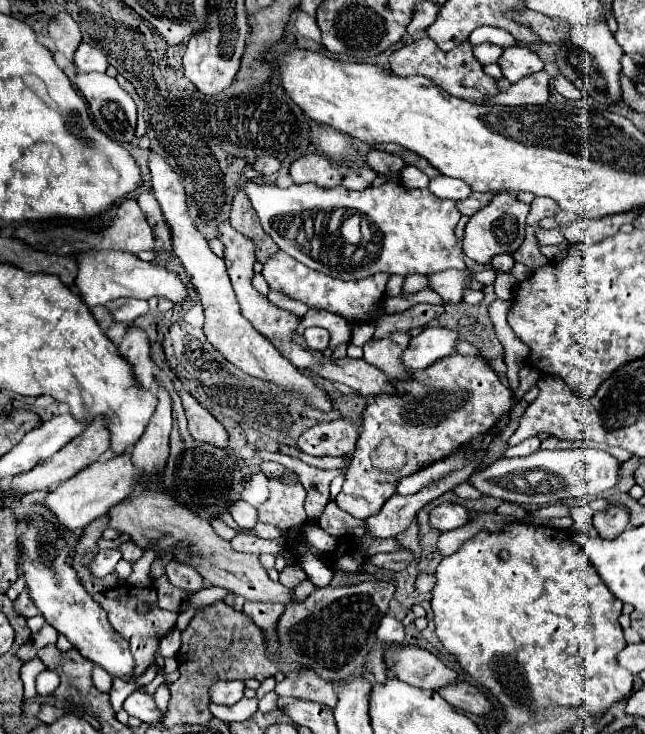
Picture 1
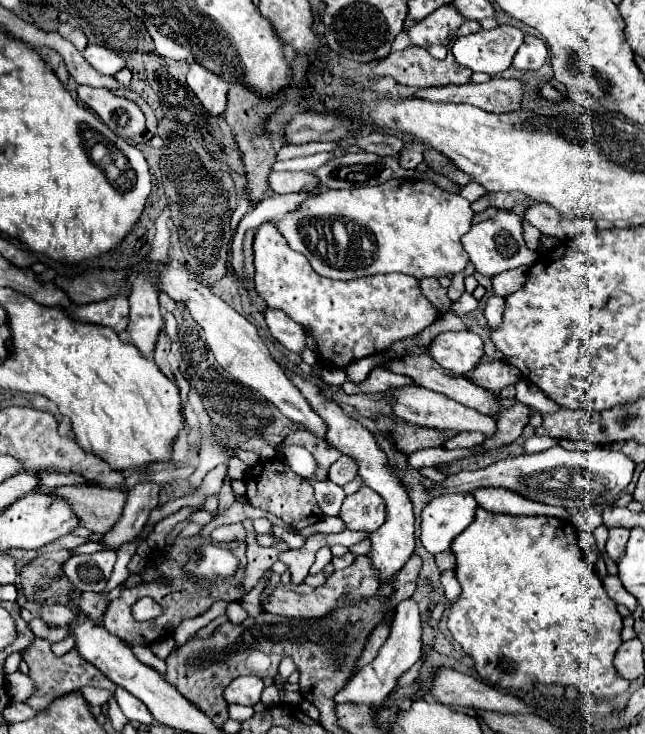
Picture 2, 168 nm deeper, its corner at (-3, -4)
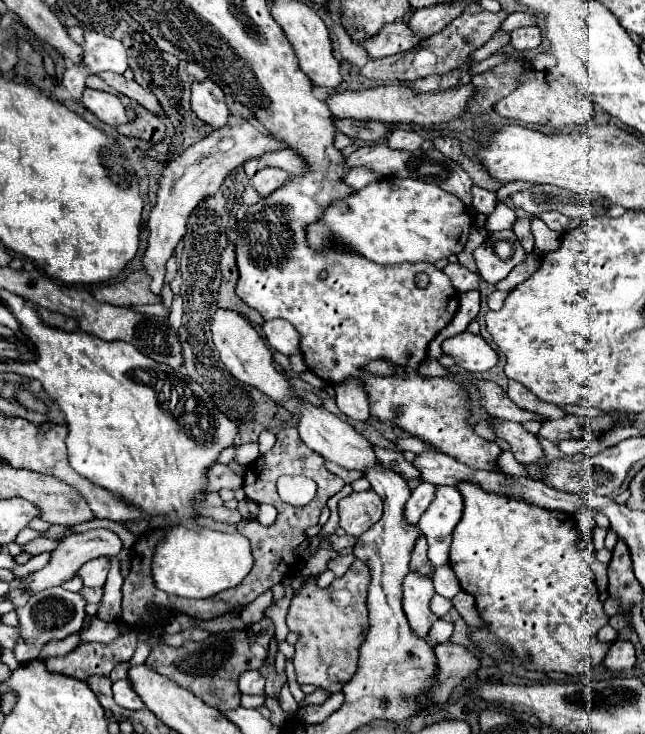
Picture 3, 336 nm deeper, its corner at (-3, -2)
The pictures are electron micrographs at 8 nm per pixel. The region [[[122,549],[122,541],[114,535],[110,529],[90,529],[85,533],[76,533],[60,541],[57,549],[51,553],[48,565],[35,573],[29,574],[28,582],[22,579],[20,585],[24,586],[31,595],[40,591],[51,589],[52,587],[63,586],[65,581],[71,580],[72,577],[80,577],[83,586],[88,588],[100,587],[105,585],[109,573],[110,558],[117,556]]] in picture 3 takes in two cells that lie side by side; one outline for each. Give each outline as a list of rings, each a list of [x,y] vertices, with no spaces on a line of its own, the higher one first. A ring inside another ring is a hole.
[[[90,529],[85,533],[76,533],[72,536],[60,541],[57,549],[51,553],[48,565],[45,565],[41,570],[36,570],[35,573],[29,574],[28,582],[30,585],[26,585],[26,579],[22,579],[20,585],[24,586],[27,592],[31,595],[40,591],[51,589],[52,587],[63,586],[65,581],[71,580],[75,576],[76,572],[86,562],[95,559],[95,557],[108,556],[109,558],[117,556],[122,549],[122,541],[114,535],[114,531],[110,529]]]
[[[108,556],[95,557],[95,559],[82,565],[75,576],[80,577],[84,587],[100,587],[106,583],[109,566],[110,558]]]

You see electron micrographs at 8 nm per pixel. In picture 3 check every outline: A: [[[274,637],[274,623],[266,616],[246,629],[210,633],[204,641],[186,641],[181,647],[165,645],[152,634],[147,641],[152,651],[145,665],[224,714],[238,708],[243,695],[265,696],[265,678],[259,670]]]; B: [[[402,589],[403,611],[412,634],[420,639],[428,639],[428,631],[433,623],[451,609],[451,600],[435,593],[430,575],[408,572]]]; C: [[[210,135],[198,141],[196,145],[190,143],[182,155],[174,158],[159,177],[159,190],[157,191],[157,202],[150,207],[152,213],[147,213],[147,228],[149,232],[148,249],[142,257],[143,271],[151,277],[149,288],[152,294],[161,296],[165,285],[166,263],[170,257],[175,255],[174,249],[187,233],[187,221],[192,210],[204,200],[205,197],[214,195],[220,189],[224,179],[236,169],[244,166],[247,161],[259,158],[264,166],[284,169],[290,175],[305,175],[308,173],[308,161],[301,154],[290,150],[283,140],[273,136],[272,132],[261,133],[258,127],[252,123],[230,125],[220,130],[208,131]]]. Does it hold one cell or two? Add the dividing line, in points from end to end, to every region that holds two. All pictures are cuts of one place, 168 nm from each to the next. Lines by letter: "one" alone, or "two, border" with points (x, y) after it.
A: two, border (258, 670), (247, 669), (238, 677), (237, 689), (242, 695)
B: two, border (434, 591), (428, 605), (436, 618)
C: two, border (289, 148), (264, 153), (258, 157)

